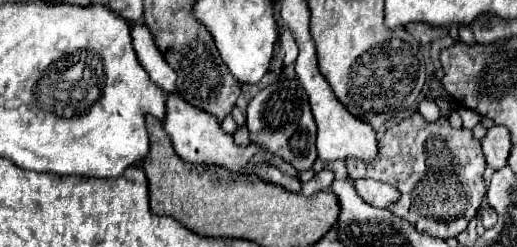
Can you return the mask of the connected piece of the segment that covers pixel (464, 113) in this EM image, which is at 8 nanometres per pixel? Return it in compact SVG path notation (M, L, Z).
M461 106L457 112L459 112L461 120L463 120L463 126L465 126L465 128L469 128L469 130L471 130L475 124L479 124L479 120L481 120L481 116L479 116L477 112L469 110L469 108L463 108L463 106Z

